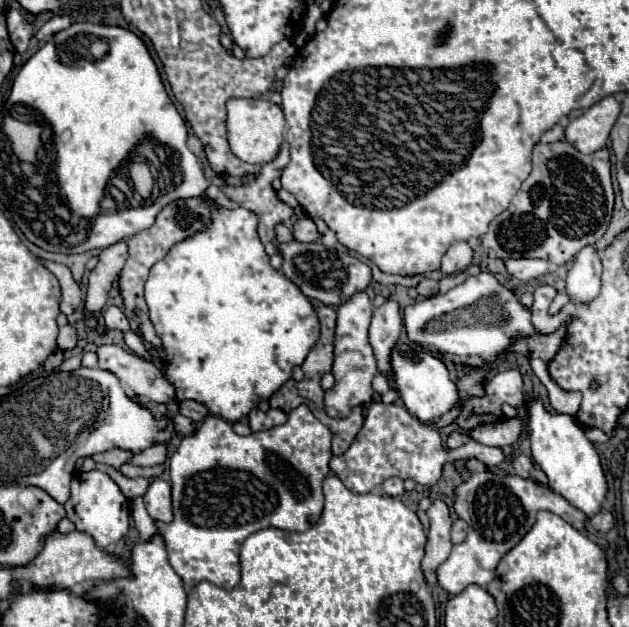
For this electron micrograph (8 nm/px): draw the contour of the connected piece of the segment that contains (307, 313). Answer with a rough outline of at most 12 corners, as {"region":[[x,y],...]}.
{"region":[[251,211],[151,267],[177,401],[241,421],[319,339]]}

